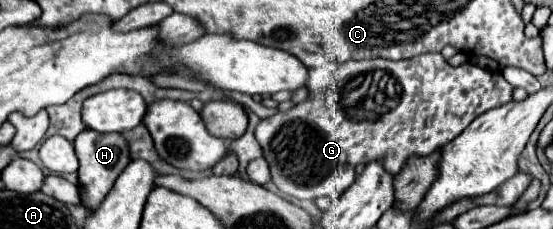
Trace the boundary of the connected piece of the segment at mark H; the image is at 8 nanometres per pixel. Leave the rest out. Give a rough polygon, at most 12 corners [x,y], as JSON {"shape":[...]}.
{"shape":[[121,133],[73,141],[83,205],[95,209],[131,161]]}

